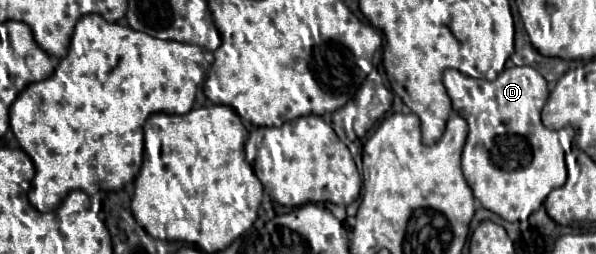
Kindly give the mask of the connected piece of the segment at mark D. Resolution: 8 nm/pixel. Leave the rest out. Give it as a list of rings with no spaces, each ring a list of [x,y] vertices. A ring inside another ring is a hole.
[[[534,67],[504,69],[493,81],[472,79],[456,69],[446,69],[444,85],[456,115],[464,117],[468,123],[462,173],[468,179],[474,197],[482,207],[506,221],[528,220],[542,207],[550,191],[566,183],[565,156],[573,150],[571,127],[552,131],[542,123],[541,112],[550,94],[546,79]],[[499,135],[518,135],[518,139],[504,139],[504,155],[489,155]],[[482,144],[487,154],[482,153]]]

